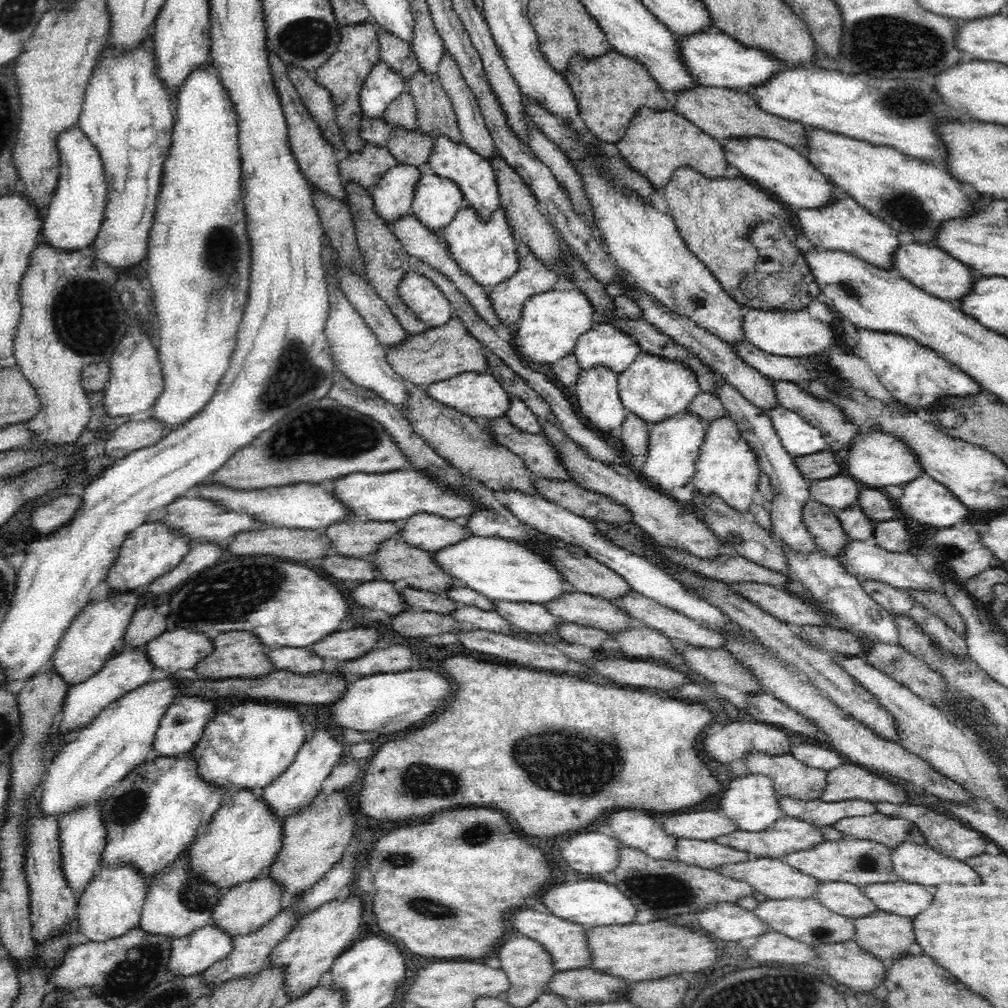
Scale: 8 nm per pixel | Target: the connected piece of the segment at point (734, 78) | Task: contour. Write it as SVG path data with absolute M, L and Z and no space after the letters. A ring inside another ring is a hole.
M708 30L686 38L676 36L676 39L680 41L682 57L688 63L692 75L696 77L698 84L704 86L750 92L778 76L779 66L784 65L784 61L774 53L754 48L752 45L744 45L718 30Z

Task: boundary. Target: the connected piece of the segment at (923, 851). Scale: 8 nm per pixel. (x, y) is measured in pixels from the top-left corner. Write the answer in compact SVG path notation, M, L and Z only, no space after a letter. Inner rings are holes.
M905 842L892 849L892 863L898 881L909 881L910 884L922 884L935 888L939 884L980 884L978 873L974 872L965 861L956 860L951 856L930 848L927 844Z

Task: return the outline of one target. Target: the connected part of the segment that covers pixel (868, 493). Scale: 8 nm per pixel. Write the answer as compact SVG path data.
M864 487L857 494L857 505L862 512L875 522L898 520L898 511L892 497L883 489Z

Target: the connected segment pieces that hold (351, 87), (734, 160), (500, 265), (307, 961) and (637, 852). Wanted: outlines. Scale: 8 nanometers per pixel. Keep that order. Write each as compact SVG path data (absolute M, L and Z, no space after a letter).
M366 20L359 25L344 25L340 29L338 48L327 58L326 62L314 70L315 81L331 94L334 103L336 122L340 130L352 130L360 126L363 114L361 111L361 88L363 80L366 80L367 73L370 73L371 66L379 57L378 30L376 24Z
M738 137L721 140L725 149L725 160L740 171L740 176L762 185L773 196L778 197L791 210L829 207L846 196L806 157L799 148L791 147L778 140L762 137Z
M473 206L457 212L457 216L445 227L444 242L452 259L458 267L482 288L490 289L504 280L508 280L520 268L521 258L518 257L517 236L510 226L507 210L499 206L490 218L482 218Z
M350 896L342 902L338 902L335 898L326 901L298 920L286 938L274 947L267 960L267 964L286 967L283 992L288 988L289 996L297 999L310 992L311 988L320 982L320 976L328 972L340 954L346 952L354 942L360 928L362 912L364 912L362 898Z
M622 846L620 864L612 871L618 888L630 896L637 910L652 910L652 914L688 914L698 912L698 906L716 902L735 902L739 898L750 896L756 888L744 880L726 876L718 869L700 868L698 865L686 864L682 860L658 860L638 848Z

